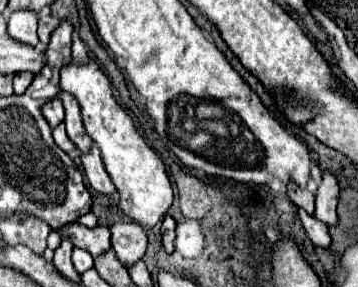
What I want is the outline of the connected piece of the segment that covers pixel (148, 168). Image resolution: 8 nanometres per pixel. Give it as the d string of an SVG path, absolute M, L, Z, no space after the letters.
M90 61L88 65L70 63L60 71L60 89L72 93L80 103L84 127L92 141L98 145L104 167L120 195L118 207L144 229L152 229L158 221L162 221L172 205L172 185L160 157L144 143L142 135L134 129L132 119L116 103L106 73L98 67L96 61Z

